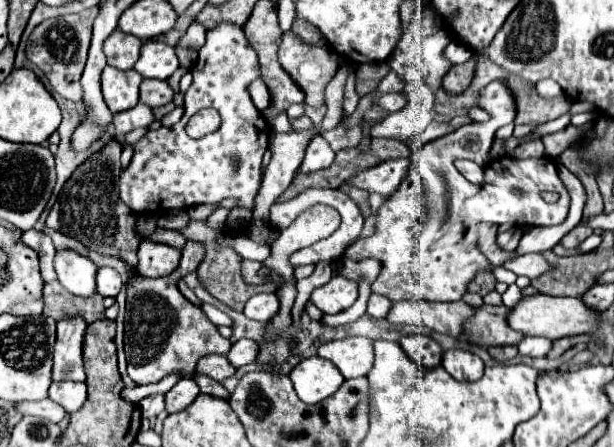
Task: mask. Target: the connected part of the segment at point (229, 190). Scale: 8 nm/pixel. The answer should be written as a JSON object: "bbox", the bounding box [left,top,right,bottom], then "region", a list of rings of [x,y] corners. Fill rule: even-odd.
{"bbox":[120,23,270,215],"region":[[[218,23],[216,27],[208,29],[206,33],[206,43],[198,51],[198,61],[192,67],[194,81],[190,89],[186,91],[184,99],[184,115],[182,119],[172,125],[172,127],[160,127],[156,131],[148,131],[136,145],[134,145],[134,157],[126,169],[120,173],[120,199],[138,215],[152,215],[160,209],[186,209],[198,203],[218,203],[226,197],[236,197],[240,199],[238,205],[252,209],[254,205],[254,195],[260,185],[260,165],[262,165],[262,155],[268,149],[268,137],[270,137],[270,125],[264,121],[262,113],[256,109],[256,105],[250,99],[248,85],[260,77],[260,65],[258,65],[258,55],[254,47],[248,43],[244,37],[244,31],[236,23]],[[204,107],[212,107],[220,113],[222,125],[214,131],[208,133],[200,139],[192,139],[186,133],[186,123],[188,119],[198,113]]]}

